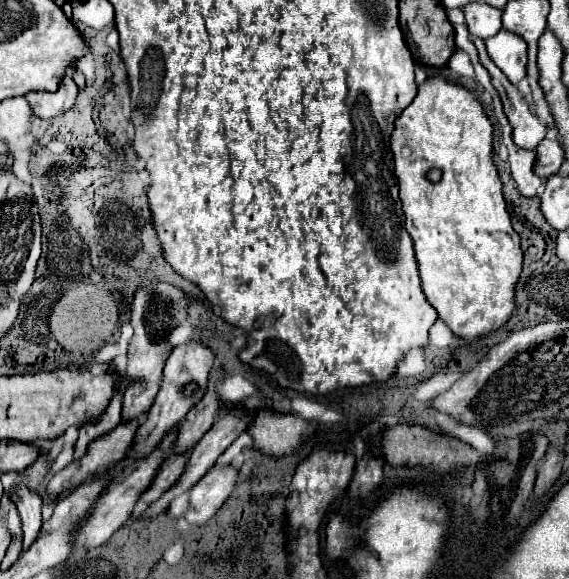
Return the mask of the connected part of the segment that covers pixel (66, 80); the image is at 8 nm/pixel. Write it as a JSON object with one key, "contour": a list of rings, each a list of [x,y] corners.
{"contour":[[[67,71],[63,75],[63,81],[59,85],[57,91],[49,93],[49,91],[33,91],[33,93],[27,93],[27,101],[33,109],[33,113],[41,119],[51,119],[51,117],[57,117],[61,113],[65,113],[73,103],[75,103],[75,97],[77,97],[77,85],[71,77],[71,73]]]}

